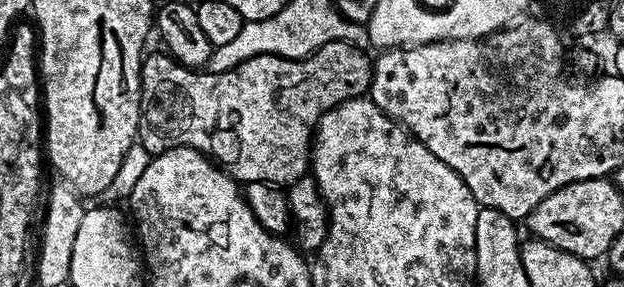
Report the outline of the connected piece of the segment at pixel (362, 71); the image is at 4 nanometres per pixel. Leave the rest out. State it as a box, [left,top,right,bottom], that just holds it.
[137,41,373,186]

